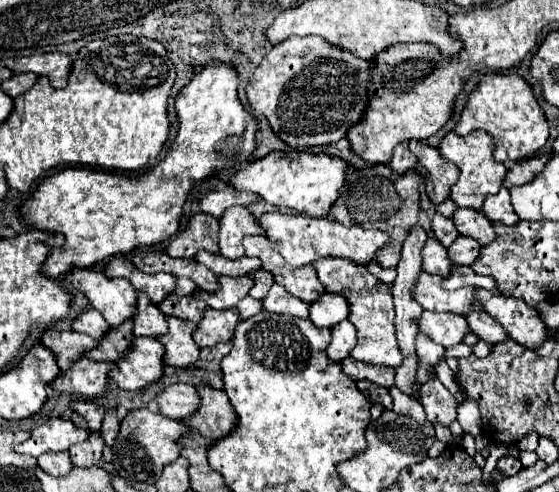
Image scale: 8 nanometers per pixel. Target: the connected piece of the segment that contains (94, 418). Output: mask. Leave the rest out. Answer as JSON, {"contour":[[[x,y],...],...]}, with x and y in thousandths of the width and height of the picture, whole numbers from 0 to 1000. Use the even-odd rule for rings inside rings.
{"contour":[[[134,815],[127,823],[127,831],[138,835],[141,843],[148,843],[156,852],[156,868],[166,880],[181,876],[181,860],[184,860],[184,848],[188,848],[188,827],[184,823],[163,819],[163,815]]]}

